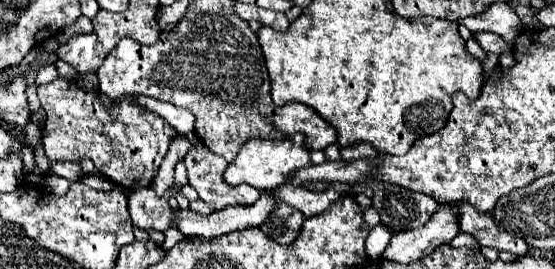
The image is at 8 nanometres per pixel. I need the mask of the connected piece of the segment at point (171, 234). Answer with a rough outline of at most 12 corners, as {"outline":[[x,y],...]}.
{"outline":[[175,227],[165,231],[163,247],[169,251],[173,245],[185,239]]}

